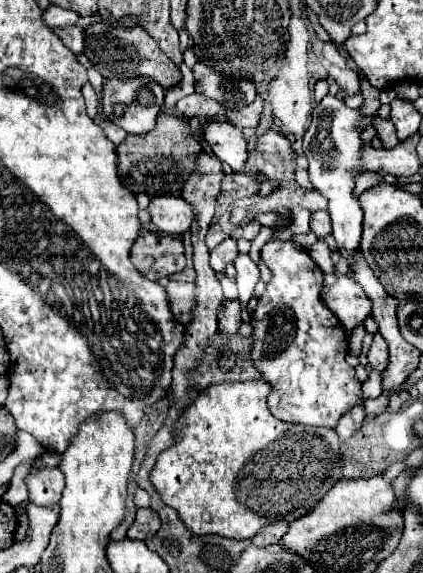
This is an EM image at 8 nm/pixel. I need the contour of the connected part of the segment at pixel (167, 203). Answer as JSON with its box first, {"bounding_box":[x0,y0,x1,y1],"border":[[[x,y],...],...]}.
{"bounding_box":[148,195,194,235],"border":[[[174,195],[152,197],[148,213],[158,231],[168,235],[184,235],[186,231],[190,231],[190,225],[194,221],[192,205]]]}

